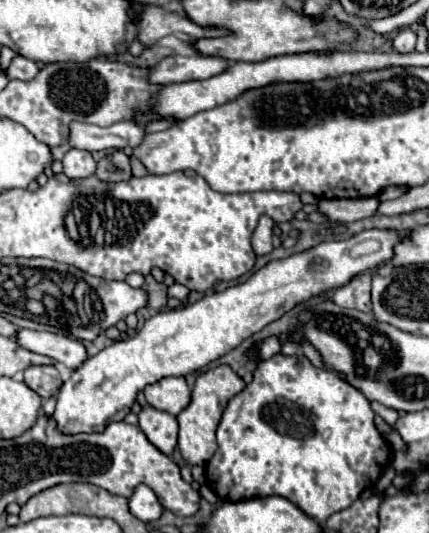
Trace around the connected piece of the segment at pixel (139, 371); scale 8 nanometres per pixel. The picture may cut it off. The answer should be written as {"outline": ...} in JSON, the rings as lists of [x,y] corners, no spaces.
{"outline":[[[366,229],[348,239],[324,241],[290,257],[270,261],[244,283],[228,287],[222,293],[212,293],[182,309],[154,315],[144,323],[136,337],[116,341],[102,349],[86,359],[72,377],[64,381],[54,411],[58,429],[62,433],[98,433],[104,431],[108,423],[122,421],[136,401],[136,393],[146,385],[156,383],[162,377],[184,377],[194,373],[232,351],[268,323],[280,319],[298,303],[328,289],[338,289],[364,271],[378,269],[394,257],[394,247],[406,235],[408,231]]]}

